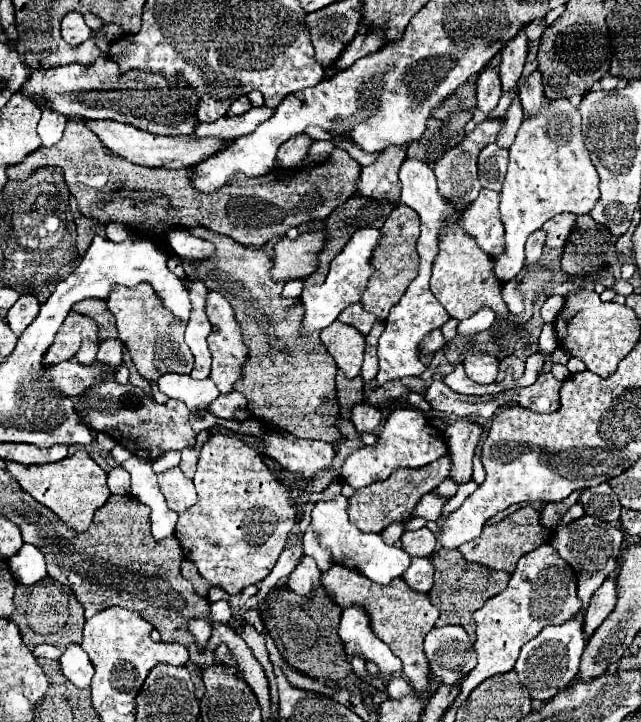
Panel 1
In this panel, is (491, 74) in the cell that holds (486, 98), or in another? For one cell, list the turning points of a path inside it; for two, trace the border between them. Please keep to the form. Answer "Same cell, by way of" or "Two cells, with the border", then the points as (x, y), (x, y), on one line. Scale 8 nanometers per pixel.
Same cell, by way of (485, 97)

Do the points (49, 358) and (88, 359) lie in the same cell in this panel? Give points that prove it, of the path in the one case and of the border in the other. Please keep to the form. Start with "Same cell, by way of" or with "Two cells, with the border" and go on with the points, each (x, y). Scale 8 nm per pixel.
Two cells, with the border (75, 358), (76, 353), (78, 353), (78, 351), (80, 350), (81, 344), (83, 344), (85, 340), (90, 340), (94, 343), (99, 344)

